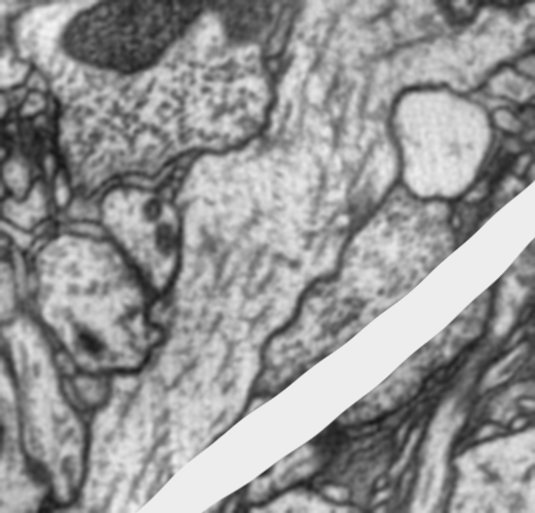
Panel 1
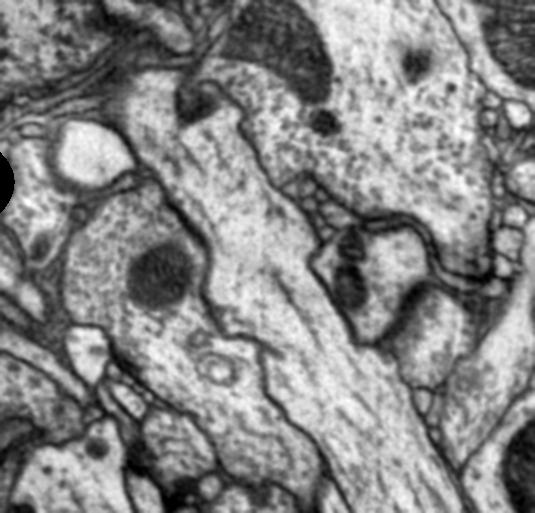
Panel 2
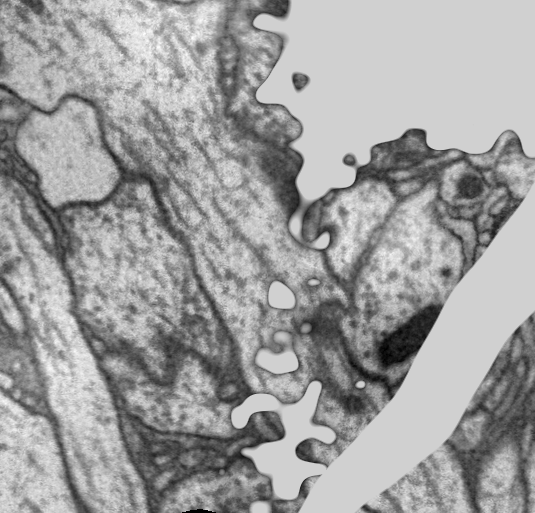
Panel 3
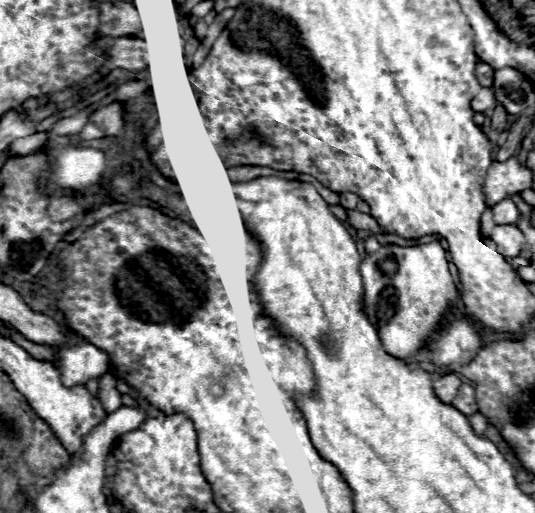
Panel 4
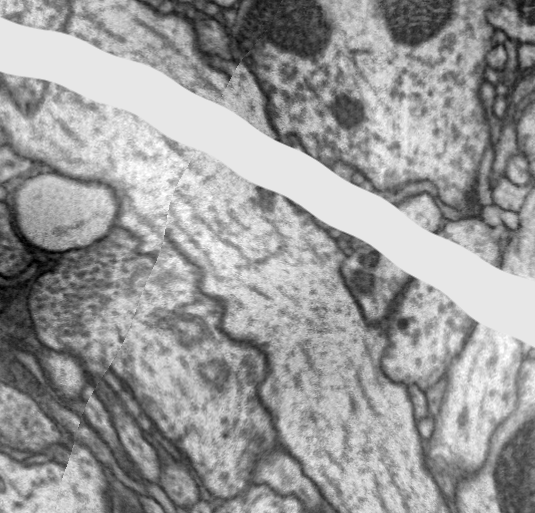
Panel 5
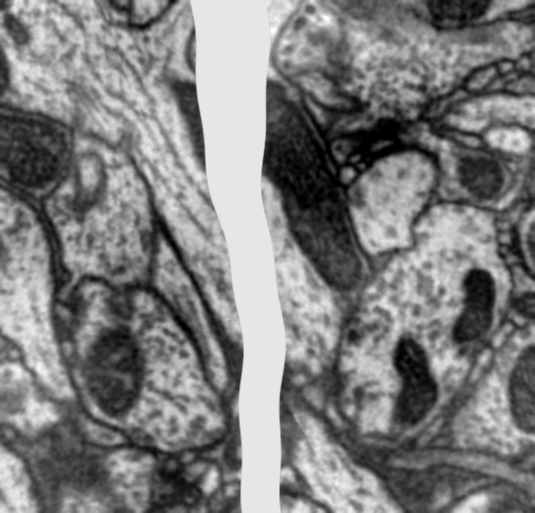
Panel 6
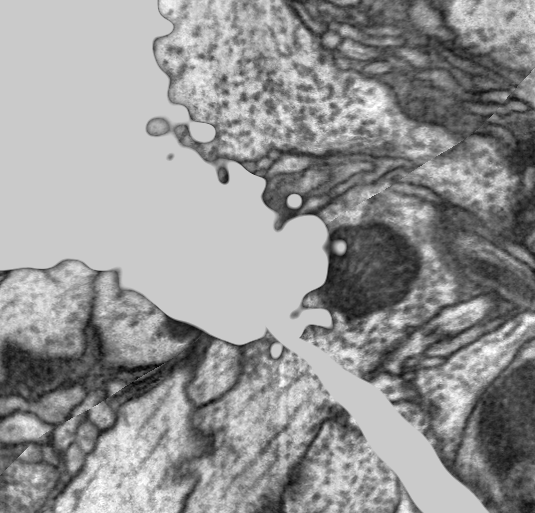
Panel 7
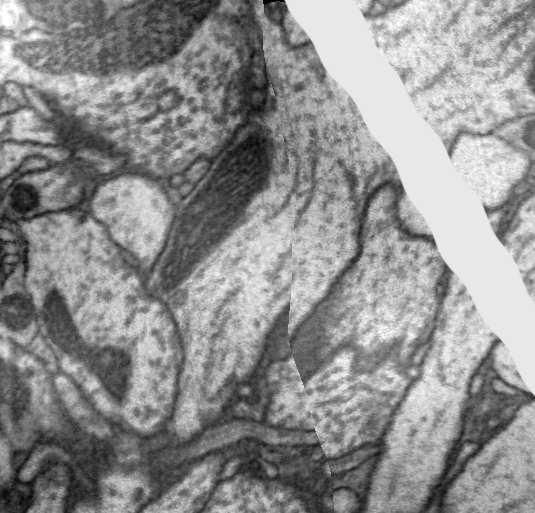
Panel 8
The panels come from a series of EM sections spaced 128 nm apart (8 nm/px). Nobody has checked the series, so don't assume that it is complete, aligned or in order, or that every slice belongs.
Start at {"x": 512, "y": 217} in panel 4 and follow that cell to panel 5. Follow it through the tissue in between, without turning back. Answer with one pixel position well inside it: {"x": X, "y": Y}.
{"x": 517, "y": 172}

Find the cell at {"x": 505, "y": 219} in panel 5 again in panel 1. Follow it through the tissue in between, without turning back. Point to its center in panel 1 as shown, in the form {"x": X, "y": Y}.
{"x": 22, "y": 239}

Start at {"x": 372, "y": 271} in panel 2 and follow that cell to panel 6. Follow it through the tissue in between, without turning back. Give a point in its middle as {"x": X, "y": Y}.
{"x": 395, "y": 187}

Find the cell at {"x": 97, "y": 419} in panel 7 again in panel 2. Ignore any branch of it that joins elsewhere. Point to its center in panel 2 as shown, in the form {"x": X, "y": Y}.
{"x": 423, "y": 399}

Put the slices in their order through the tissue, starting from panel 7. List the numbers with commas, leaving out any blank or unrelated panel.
7, 4, 2, 5, 1, 3, 8, 6

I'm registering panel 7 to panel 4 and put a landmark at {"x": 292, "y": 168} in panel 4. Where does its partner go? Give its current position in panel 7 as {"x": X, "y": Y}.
{"x": 293, "y": 145}

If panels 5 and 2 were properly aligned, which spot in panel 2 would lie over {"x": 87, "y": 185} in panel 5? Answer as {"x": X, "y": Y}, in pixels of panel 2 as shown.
{"x": 106, "y": 126}

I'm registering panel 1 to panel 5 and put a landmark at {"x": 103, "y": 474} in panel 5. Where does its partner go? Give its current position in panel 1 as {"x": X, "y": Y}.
{"x": 435, "y": 473}

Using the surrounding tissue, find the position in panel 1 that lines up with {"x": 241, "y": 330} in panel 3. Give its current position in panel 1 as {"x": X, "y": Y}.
{"x": 274, "y": 321}

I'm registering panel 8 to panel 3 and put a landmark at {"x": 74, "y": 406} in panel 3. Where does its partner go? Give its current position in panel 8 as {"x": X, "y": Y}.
{"x": 425, "y": 443}

